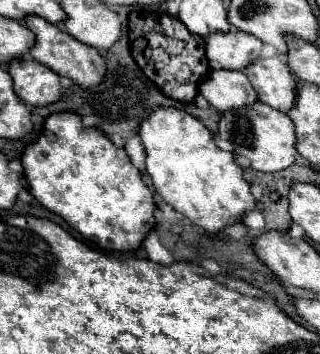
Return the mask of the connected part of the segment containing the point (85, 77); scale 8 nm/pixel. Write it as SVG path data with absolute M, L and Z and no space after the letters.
M28 16L26 26L36 34L36 44L30 50L30 54L36 62L42 62L44 66L54 70L56 74L70 78L72 82L76 82L82 88L92 88L92 86L98 86L100 82L104 82L106 66L104 66L104 58L100 56L100 52L96 48L84 46L82 42L72 38L68 32L64 32L60 26L50 24L38 16Z

